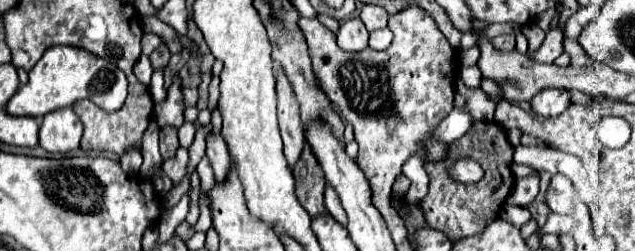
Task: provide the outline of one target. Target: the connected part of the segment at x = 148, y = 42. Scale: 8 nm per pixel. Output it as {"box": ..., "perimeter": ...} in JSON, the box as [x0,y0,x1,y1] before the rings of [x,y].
{"box":[142,33,164,55],"perimeter":[[[144,33],[144,37],[142,37],[142,53],[146,53],[146,55],[150,55],[158,45],[162,45],[164,41],[160,39],[160,37],[156,37],[156,35],[152,35],[152,33]]]}

